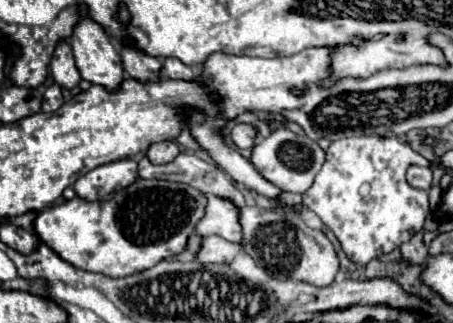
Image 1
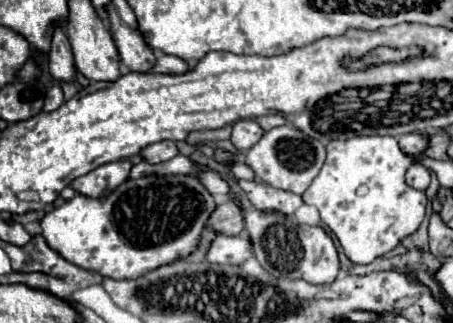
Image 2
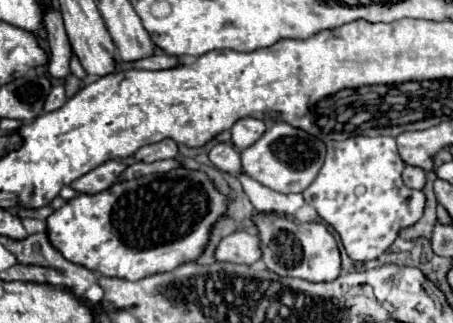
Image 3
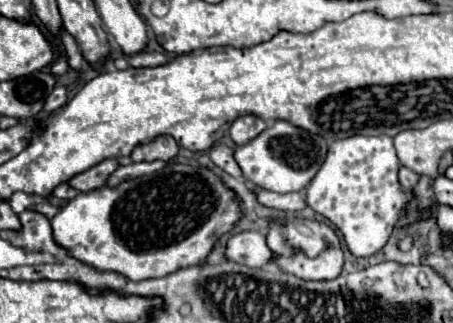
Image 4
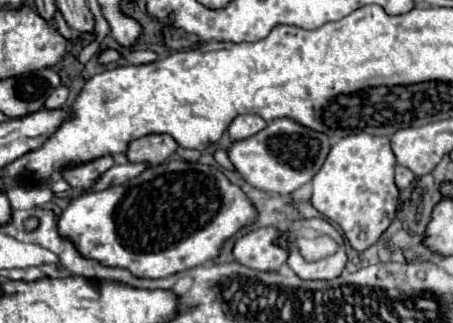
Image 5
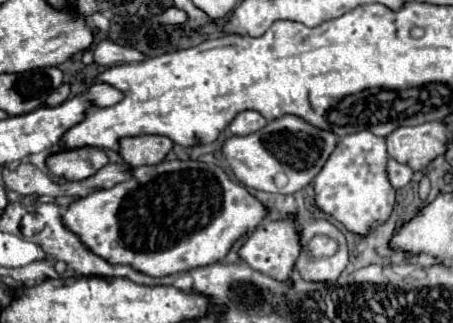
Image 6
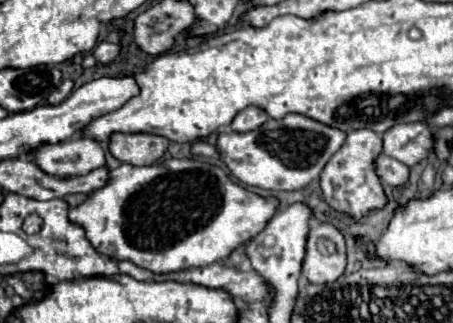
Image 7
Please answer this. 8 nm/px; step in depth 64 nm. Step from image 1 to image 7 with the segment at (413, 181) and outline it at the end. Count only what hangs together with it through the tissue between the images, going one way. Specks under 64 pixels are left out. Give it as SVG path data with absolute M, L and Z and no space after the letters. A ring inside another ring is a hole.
M382 154L376 160L376 170L378 170L378 176L390 186L404 186L410 176L410 168L406 164L400 164L398 160L394 160L386 154Z

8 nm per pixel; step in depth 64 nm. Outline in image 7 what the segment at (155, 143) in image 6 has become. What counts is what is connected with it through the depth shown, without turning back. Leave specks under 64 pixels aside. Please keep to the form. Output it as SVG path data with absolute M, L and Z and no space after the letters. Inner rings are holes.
M114 134L108 148L120 162L148 166L162 158L168 150L168 140L156 134Z

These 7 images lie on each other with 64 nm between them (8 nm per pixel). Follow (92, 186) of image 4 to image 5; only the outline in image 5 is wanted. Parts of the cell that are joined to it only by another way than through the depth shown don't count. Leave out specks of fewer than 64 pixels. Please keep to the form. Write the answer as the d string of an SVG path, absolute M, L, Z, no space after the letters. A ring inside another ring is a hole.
M102 156L98 160L88 162L88 164L66 168L66 170L62 170L62 176L74 190L88 190L112 166L114 166L112 156Z

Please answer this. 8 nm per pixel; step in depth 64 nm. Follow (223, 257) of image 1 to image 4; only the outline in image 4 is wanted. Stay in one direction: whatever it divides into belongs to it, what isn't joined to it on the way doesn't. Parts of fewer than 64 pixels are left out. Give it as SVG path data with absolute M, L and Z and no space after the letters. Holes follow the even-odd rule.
M240 232L230 236L226 242L226 254L228 260L250 266L250 268L260 268L262 264L272 260L272 252L266 246L266 238L260 232Z

